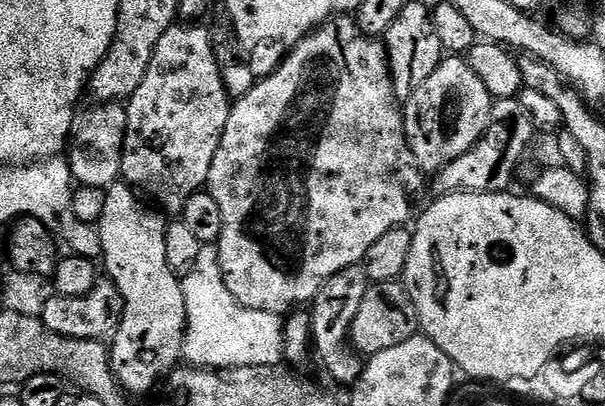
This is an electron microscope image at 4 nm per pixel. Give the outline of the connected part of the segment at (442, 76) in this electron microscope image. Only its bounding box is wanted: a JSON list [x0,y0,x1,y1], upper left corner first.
[402,55,494,172]

